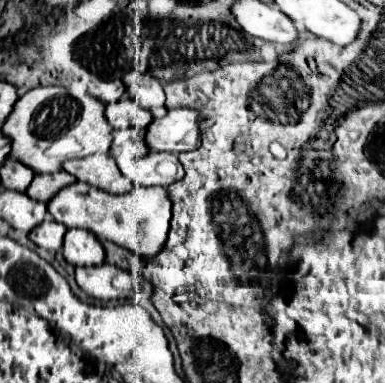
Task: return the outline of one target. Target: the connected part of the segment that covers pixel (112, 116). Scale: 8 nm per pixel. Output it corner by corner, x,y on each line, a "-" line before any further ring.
121,97
117,103
109,103
107,105
107,121
111,123
111,127
121,129
121,127
139,127
145,129
151,121
153,115
151,111
143,109
141,105
135,105
135,101
131,101
131,97

